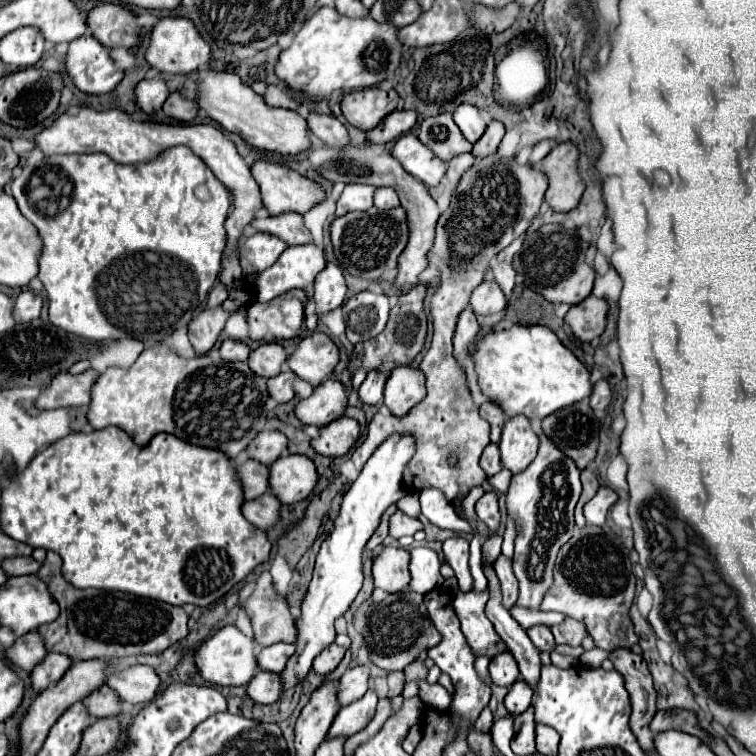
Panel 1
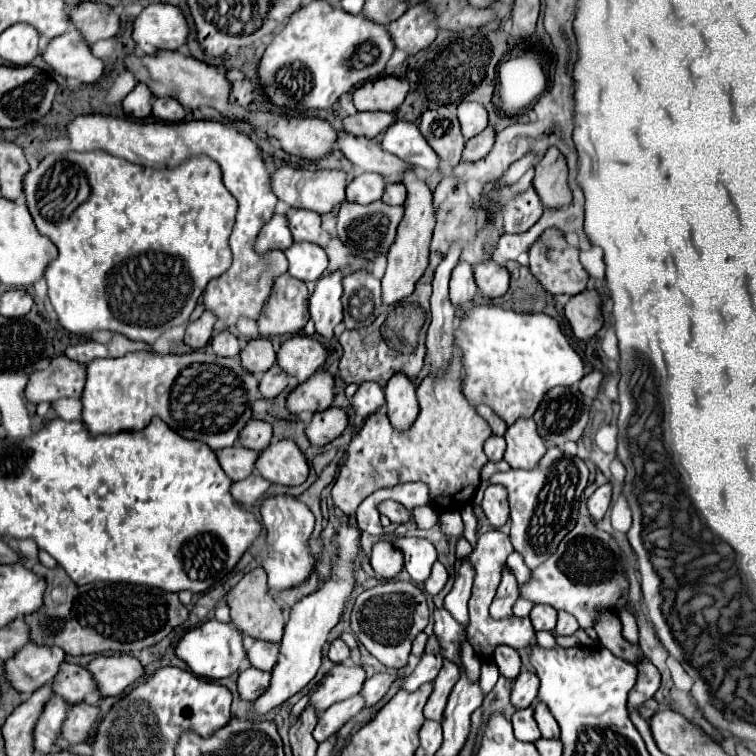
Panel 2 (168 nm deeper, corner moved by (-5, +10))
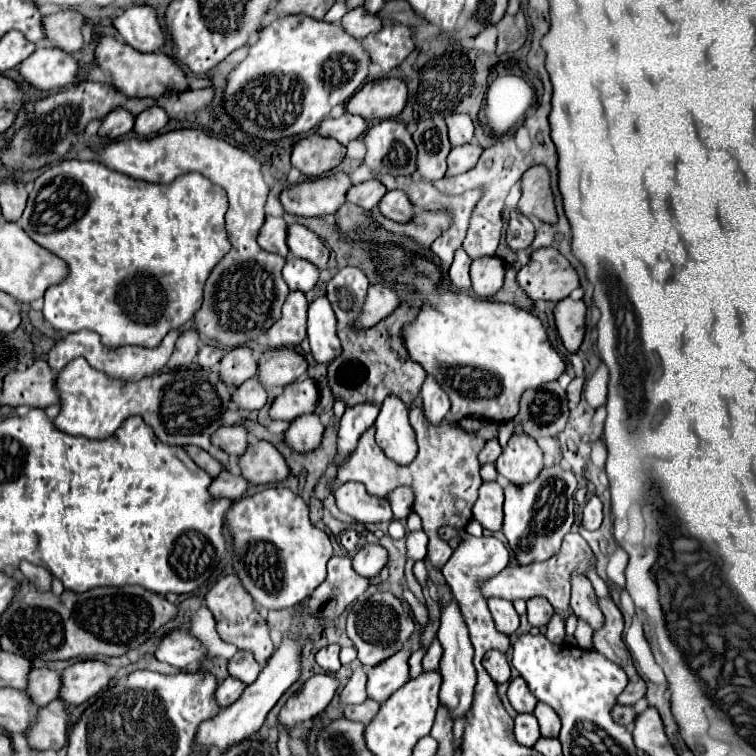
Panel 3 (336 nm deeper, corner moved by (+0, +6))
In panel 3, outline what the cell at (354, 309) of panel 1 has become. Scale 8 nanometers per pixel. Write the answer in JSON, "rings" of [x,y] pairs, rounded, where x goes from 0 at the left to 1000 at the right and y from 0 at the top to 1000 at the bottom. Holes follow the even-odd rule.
{"rings":[[[467,352],[448,357],[433,376],[433,397],[440,405],[446,426],[462,429],[470,418],[475,418],[478,402],[483,399],[483,389],[488,381],[485,365]]]}

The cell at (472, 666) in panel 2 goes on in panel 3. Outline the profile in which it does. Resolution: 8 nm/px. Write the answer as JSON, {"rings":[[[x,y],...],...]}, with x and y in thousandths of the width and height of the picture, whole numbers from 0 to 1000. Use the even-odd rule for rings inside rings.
{"rings":[[[604,796],[594,799],[594,804],[589,804],[589,810],[583,810],[583,831],[578,836],[578,844],[583,847],[586,854],[586,870],[583,870],[583,894],[586,894],[586,905],[581,913],[581,929],[583,934],[589,934],[594,939],[597,952],[604,952],[610,947],[615,947],[623,937],[626,929],[626,910],[628,910],[628,884],[626,884],[626,854],[623,847],[618,841],[618,831],[612,823],[612,815],[604,804]]]}

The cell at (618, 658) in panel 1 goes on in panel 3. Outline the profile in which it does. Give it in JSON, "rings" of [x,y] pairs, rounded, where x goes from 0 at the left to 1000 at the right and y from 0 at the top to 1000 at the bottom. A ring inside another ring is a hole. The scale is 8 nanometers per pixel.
{"rings":[[[766,757],[755,759],[755,807],[763,817],[771,817],[784,833],[790,833],[798,825],[795,807],[790,804],[790,788],[782,775],[782,770],[769,762]]]}

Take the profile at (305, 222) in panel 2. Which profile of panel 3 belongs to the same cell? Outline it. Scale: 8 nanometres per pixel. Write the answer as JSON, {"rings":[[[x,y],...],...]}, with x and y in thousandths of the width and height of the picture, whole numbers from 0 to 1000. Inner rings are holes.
{"rings":[[[398,296],[382,299],[380,323],[382,323],[382,331],[388,333],[388,339],[401,341],[401,344],[409,344],[409,347],[417,349],[422,357],[433,354],[435,331],[433,331],[430,323],[419,315],[419,310],[414,310],[409,302],[403,302],[403,299],[398,299]]]}

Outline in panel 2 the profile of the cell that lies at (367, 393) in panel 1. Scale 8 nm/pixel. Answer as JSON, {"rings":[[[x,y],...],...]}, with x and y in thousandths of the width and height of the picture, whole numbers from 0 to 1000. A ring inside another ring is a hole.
{"rings":[[[497,505],[476,508],[474,519],[468,521],[468,542],[476,553],[495,548],[500,540],[508,537],[508,513]]]}

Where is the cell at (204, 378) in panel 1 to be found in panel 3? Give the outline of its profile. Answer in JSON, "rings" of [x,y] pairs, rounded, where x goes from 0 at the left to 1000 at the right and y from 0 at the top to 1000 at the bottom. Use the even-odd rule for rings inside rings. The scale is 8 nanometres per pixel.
{"rings":[[[112,476],[91,479],[73,500],[81,542],[70,561],[86,571],[112,579],[144,579],[171,550],[187,550],[216,587],[245,590],[258,587],[274,595],[284,608],[303,619],[303,603],[276,587],[276,577],[292,563],[292,545],[303,534],[303,516],[292,508],[287,489],[250,489],[237,487],[213,492],[208,497],[165,508],[163,503],[144,503],[136,492],[118,487]]]}

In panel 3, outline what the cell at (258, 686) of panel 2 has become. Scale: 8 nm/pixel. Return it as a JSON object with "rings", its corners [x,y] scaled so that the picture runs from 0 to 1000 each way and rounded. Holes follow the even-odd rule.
{"rings":[[[303,894],[303,897],[298,897],[298,899],[287,907],[287,913],[284,913],[284,926],[287,926],[287,931],[292,931],[292,937],[306,934],[306,931],[319,921],[321,913],[324,913],[324,907],[321,907],[316,899],[308,899],[308,897]]]}

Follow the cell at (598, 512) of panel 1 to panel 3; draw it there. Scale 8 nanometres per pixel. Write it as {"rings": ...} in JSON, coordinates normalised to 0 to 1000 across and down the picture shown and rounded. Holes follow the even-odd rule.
{"rings":[[[784,656],[771,672],[771,698],[774,701],[790,701],[795,696],[795,688],[798,688],[795,661],[790,656]]]}

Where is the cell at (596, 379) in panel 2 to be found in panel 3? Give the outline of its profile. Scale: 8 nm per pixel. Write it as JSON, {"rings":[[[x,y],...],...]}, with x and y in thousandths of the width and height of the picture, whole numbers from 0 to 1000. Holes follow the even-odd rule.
{"rings":[[[761,497],[761,500],[753,505],[753,511],[750,511],[750,529],[753,529],[753,540],[758,540],[758,537],[763,537],[763,534],[766,534],[771,505],[774,505],[774,500],[771,500],[771,497]]]}

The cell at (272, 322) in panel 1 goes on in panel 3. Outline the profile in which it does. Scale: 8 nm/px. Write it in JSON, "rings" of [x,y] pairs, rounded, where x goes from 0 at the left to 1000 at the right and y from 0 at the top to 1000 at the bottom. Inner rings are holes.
{"rings":[[[382,386],[372,421],[356,434],[356,458],[358,460],[388,460],[403,450],[403,426],[406,426],[406,397],[401,386]]]}

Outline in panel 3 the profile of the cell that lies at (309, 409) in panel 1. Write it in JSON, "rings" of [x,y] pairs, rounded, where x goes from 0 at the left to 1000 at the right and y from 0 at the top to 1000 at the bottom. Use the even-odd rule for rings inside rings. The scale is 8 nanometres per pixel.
{"rings":[[[411,500],[401,505],[382,508],[372,524],[366,524],[356,540],[356,550],[361,556],[390,556],[398,548],[409,548],[419,537],[419,513]]]}

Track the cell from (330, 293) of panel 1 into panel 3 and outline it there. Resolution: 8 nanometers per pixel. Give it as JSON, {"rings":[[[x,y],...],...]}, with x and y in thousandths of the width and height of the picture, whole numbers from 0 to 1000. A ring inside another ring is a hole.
{"rings":[[[430,392],[409,402],[406,447],[411,455],[411,468],[422,481],[438,481],[451,468],[451,455],[443,439],[443,429],[446,423]]]}

